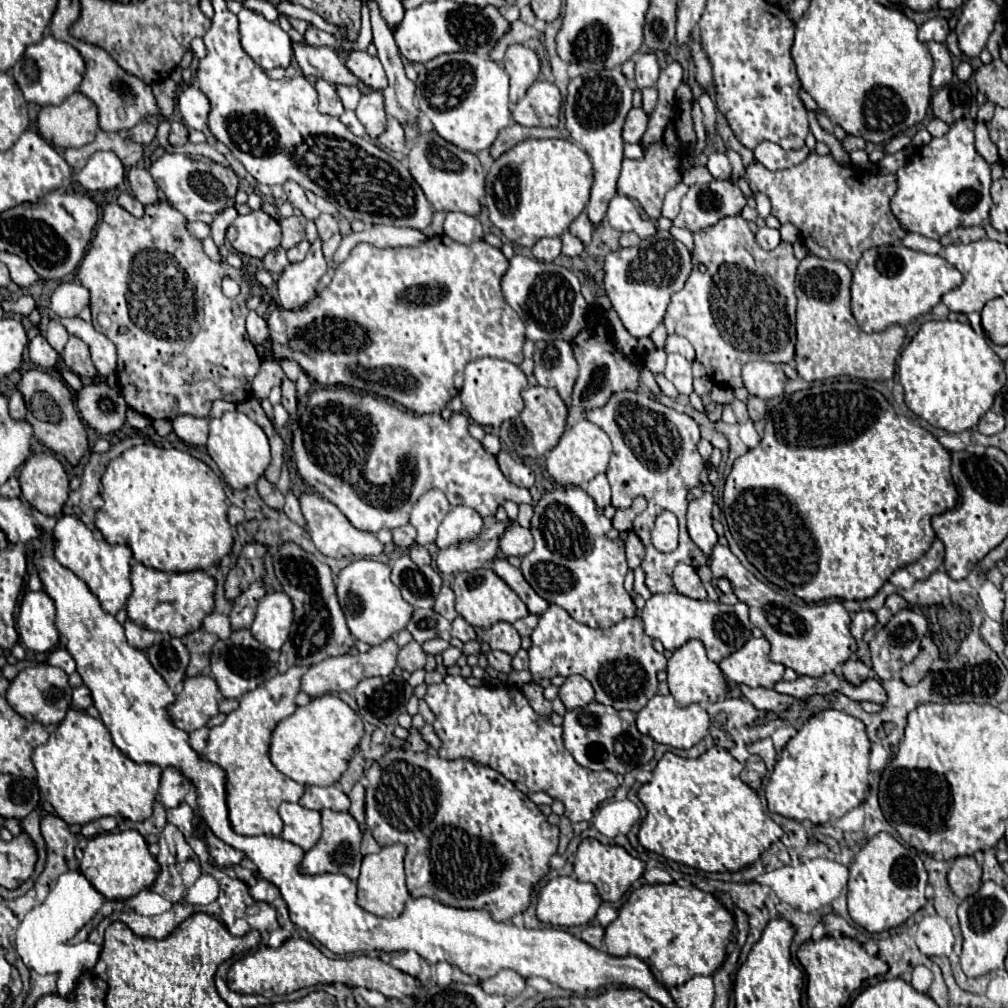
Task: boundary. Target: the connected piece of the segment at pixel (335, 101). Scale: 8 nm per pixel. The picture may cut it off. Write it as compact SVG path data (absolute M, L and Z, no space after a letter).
M318 80L316 90L318 90L318 110L322 114L334 116L334 118L344 114L344 106L342 106L342 102L340 102L340 98L338 98L332 84L328 84L324 80Z

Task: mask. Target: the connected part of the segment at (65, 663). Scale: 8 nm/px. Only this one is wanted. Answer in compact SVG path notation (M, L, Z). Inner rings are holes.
M56 648L56 650L48 656L48 664L62 668L66 674L76 672L76 662L74 662L74 658L68 654L66 648Z

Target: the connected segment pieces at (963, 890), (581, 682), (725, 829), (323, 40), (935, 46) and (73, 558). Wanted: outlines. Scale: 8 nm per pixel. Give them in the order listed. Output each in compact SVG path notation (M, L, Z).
M972 856L964 858L954 858L950 870L948 870L948 884L950 890L960 898L972 896L980 884L982 884L982 868L976 864Z
M574 674L574 676L568 676L566 682L558 688L558 698L566 706L566 710L574 710L592 702L594 690L586 678Z
M712 746L694 760L666 752L656 764L652 780L638 792L638 798L644 802L648 812L638 832L640 844L668 860L704 872L738 872L754 864L760 854L782 836L782 830L768 814L764 814L758 794L740 780L742 768L744 764L732 758L732 754L722 746Z
M308 26L304 38L306 38L306 42L308 42L310 46L328 46L328 48L332 48L332 50L334 50L334 44L338 44L332 34L322 32L322 30L318 30L316 26Z
M928 42L928 52L934 58L934 72L932 72L932 88L940 88L952 80L952 58L944 44Z
M70 514L60 516L56 520L56 526L52 528L52 538L56 542L54 560L60 562L64 568L72 570L80 580L88 584L90 592L98 598L104 612L116 614L120 608L124 608L124 604L132 594L132 584L130 584L132 552L128 546L112 546L104 540L94 540L86 524Z

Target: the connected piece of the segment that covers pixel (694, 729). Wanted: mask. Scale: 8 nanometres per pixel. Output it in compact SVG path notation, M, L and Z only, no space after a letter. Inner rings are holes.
M656 694L656 696L652 696L650 702L636 714L636 724L638 724L638 730L640 730L642 734L652 736L656 742L666 744L666 746L672 746L672 748L688 750L688 748L692 748L694 744L698 744L698 742L708 734L710 720L708 720L706 710L700 708L698 704L690 704L690 706L686 706L686 708L678 708L678 706L674 704L674 698L672 698L672 696Z

